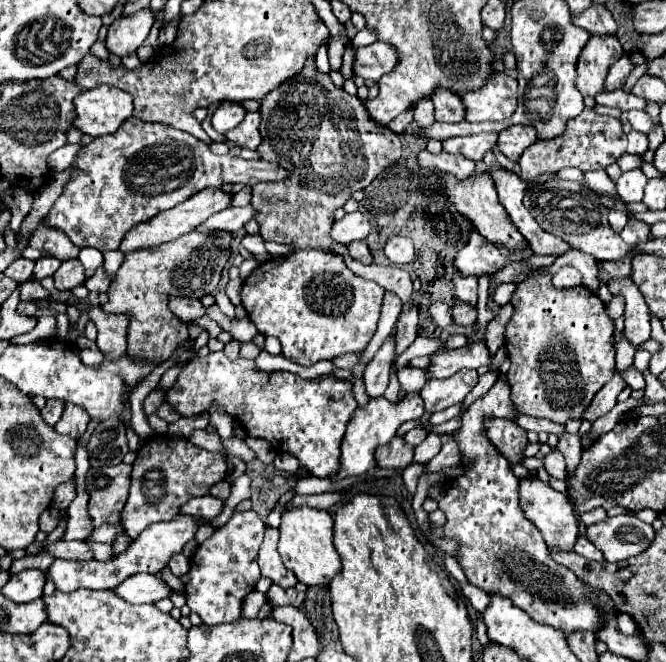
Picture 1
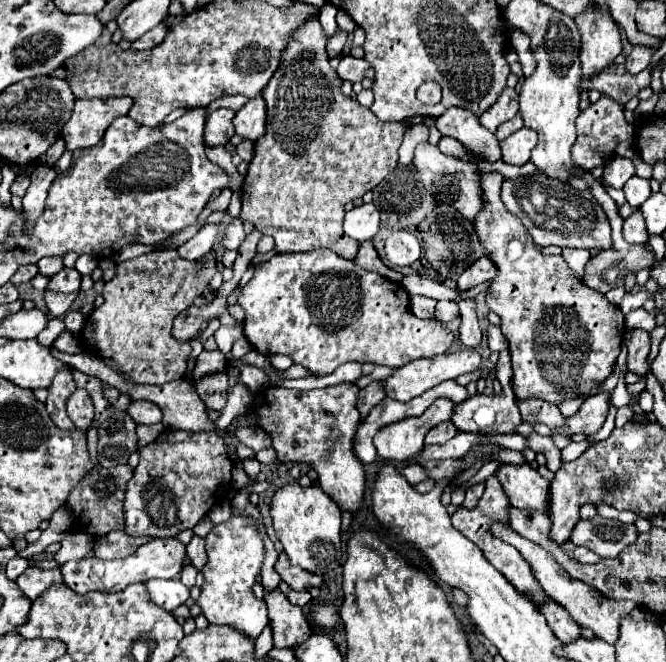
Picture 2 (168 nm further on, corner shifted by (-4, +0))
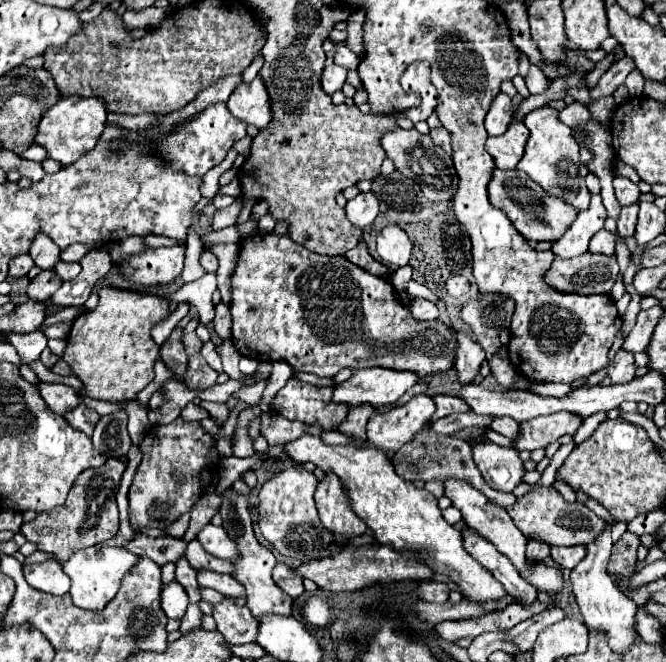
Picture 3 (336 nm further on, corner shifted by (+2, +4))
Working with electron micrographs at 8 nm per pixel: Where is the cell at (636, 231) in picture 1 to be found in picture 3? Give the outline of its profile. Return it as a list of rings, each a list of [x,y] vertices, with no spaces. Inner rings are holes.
[[[638,203],[622,207],[618,217],[618,233],[620,237],[632,237],[636,231],[636,219],[638,219]]]

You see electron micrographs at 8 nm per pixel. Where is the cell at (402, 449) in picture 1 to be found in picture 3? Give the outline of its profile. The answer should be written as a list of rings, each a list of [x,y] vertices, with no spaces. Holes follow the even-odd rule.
[[[416,395],[408,403],[376,413],[366,425],[368,443],[382,451],[398,451],[410,443],[412,437],[426,427],[434,413],[434,401],[426,395]]]

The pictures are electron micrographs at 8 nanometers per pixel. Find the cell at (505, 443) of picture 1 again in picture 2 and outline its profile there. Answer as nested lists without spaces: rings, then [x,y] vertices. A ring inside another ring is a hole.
[[[508,349],[500,353],[500,361],[496,365],[496,375],[498,381],[502,385],[502,395],[474,395],[470,399],[466,399],[464,403],[458,403],[454,407],[452,413],[452,423],[456,425],[458,431],[466,431],[466,433],[480,433],[480,435],[504,435],[504,433],[516,433],[516,427],[522,423],[520,419],[520,411],[516,407],[516,397],[512,393],[512,367],[510,367],[510,353]]]

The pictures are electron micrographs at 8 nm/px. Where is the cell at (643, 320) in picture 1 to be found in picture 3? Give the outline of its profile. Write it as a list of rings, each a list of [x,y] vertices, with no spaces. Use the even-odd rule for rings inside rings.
[[[618,351],[614,355],[612,365],[606,367],[606,373],[608,373],[608,377],[612,379],[614,385],[618,385],[618,383],[630,383],[634,379],[634,371],[636,371],[634,355],[628,353],[628,351]]]

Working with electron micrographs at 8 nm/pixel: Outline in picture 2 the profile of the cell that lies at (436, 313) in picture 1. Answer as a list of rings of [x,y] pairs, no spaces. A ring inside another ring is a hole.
[[[414,295],[410,297],[410,307],[412,307],[412,313],[416,311],[416,315],[420,319],[436,319],[434,317],[434,309],[436,309],[436,299],[430,299],[430,297],[424,297],[424,295]]]

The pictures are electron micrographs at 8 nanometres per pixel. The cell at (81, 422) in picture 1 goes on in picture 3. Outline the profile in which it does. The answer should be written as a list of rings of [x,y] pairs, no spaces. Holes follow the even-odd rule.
[[[38,383],[38,391],[46,401],[46,405],[60,415],[64,415],[66,411],[72,411],[80,403],[76,391],[62,383]]]

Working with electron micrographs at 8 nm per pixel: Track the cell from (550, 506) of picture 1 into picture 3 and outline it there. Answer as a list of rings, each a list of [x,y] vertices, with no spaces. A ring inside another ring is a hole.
[[[472,437],[468,443],[472,447],[472,459],[490,487],[512,493],[522,483],[524,467],[516,449],[500,447],[486,437]]]

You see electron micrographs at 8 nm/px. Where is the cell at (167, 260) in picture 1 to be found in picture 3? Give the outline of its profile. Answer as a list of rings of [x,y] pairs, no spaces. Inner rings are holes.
[[[104,287],[98,291],[100,303],[94,311],[84,311],[72,325],[68,335],[68,345],[64,349],[62,359],[70,365],[72,373],[82,381],[82,391],[76,391],[78,397],[86,395],[90,399],[102,401],[124,401],[134,399],[152,379],[154,379],[154,361],[158,359],[160,347],[152,341],[150,329],[170,315],[170,303],[162,297],[134,293],[134,291],[120,291],[112,287]]]

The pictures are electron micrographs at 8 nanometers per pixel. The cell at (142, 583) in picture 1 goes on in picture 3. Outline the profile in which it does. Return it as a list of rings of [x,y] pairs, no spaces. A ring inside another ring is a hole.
[[[180,583],[164,585],[164,589],[162,589],[162,609],[166,611],[166,615],[170,619],[182,621],[186,607],[188,607],[188,595],[186,595],[184,587]]]

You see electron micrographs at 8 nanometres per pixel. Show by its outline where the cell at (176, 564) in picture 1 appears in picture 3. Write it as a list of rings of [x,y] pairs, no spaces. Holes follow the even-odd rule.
[[[182,557],[176,563],[176,581],[186,589],[188,597],[190,597],[190,603],[200,603],[202,601],[202,595],[200,595],[202,587],[198,585],[196,575],[198,575],[198,571],[188,563],[188,559]]]

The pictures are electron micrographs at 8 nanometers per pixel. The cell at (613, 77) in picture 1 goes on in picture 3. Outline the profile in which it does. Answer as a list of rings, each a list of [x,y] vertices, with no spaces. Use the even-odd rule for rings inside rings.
[[[572,103],[558,111],[558,119],[562,119],[562,123],[566,123],[568,127],[576,127],[584,125],[590,119],[590,111],[582,103]]]

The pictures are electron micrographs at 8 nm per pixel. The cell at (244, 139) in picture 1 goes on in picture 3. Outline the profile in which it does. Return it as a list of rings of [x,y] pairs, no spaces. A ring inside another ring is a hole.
[[[256,75],[252,83],[240,83],[232,91],[232,95],[228,99],[228,109],[236,119],[244,121],[246,125],[264,129],[272,117],[268,97],[270,95],[268,95],[260,75]]]

